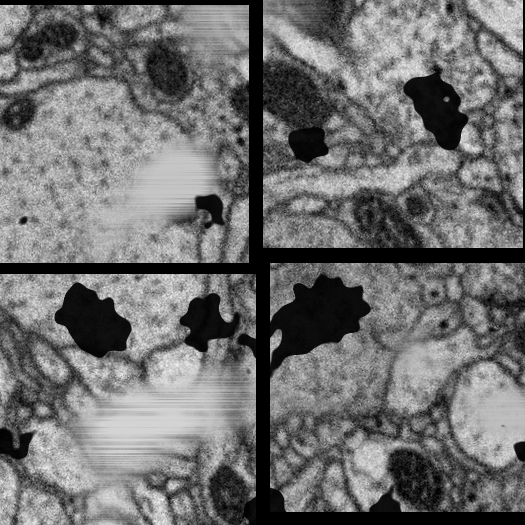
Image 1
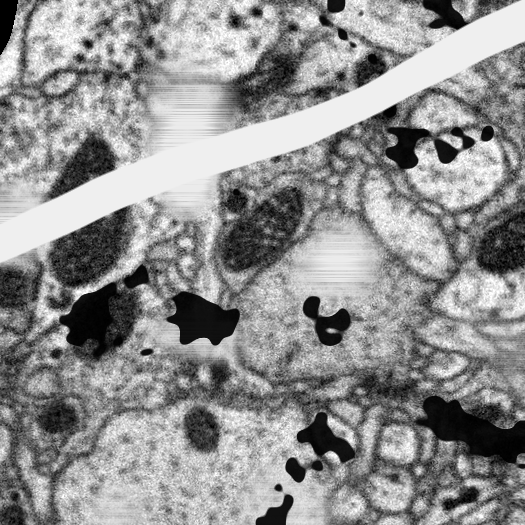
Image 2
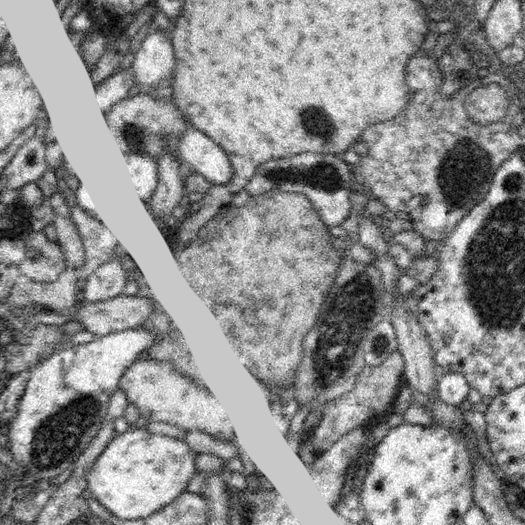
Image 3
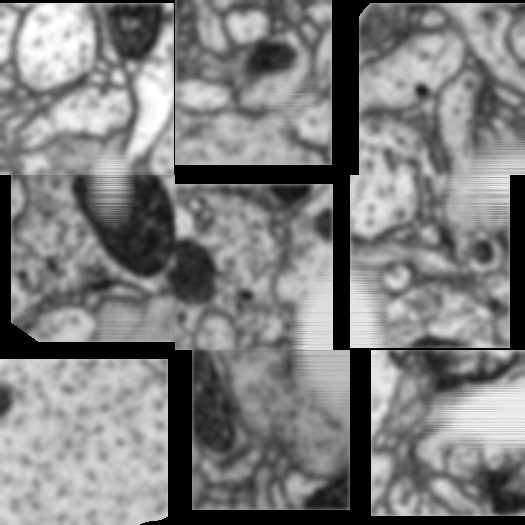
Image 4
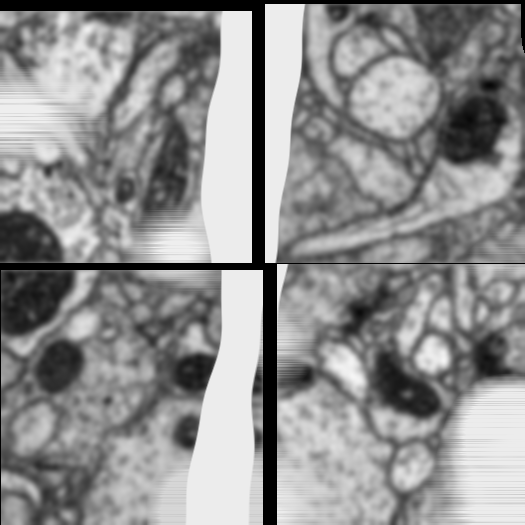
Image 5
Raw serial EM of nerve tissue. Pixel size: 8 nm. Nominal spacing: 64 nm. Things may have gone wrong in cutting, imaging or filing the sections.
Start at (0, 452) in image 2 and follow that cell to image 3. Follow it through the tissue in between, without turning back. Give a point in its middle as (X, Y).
(503, 27)

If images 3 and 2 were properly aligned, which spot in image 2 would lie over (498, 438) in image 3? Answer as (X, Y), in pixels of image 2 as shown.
(131, 36)

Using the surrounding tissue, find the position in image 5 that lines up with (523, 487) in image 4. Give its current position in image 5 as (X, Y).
(517, 357)

